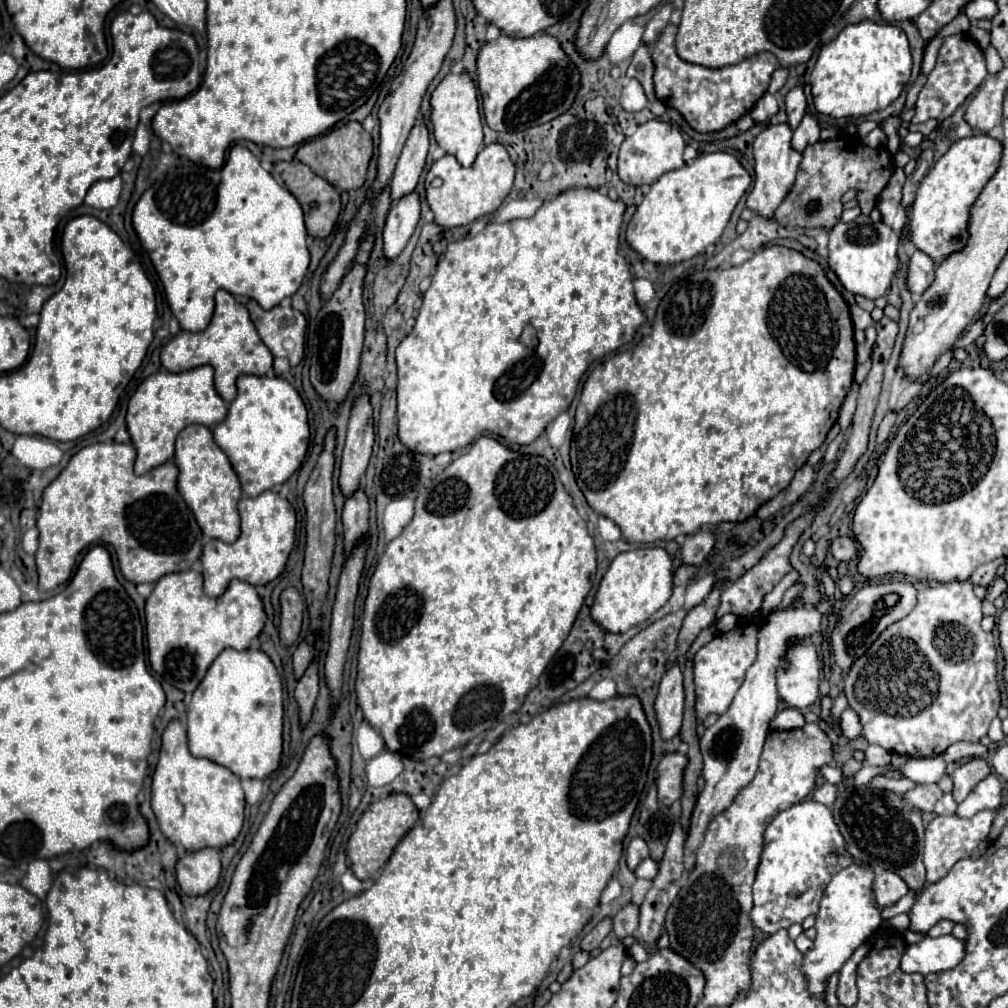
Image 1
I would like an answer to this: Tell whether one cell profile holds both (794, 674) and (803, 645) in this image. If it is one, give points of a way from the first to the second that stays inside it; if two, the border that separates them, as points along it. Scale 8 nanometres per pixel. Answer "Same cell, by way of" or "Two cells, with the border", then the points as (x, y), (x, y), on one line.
Same cell, by way of (804, 663)

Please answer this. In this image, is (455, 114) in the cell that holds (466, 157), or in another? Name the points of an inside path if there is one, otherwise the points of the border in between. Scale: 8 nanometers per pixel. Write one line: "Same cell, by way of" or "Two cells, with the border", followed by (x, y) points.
Same cell, by way of (469, 142), (461, 130)

